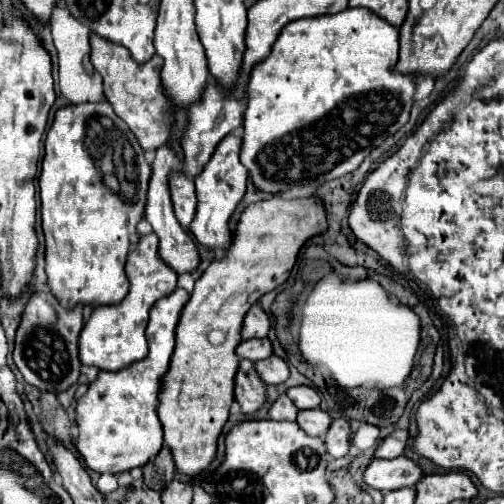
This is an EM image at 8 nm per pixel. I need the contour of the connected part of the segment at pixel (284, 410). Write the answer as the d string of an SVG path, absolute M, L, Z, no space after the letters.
M283 394L269 408L269 418L271 420L291 420L291 422L295 422L297 420L297 412L299 412L297 406Z

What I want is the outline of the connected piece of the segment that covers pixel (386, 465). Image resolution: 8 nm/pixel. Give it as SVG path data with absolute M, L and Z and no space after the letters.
M397 456L391 460L375 458L365 470L365 482L383 492L391 492L405 486L415 486L421 480L423 470L419 464L407 456Z

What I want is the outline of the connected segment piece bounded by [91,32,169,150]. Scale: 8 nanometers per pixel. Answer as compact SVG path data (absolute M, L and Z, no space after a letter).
M91 32L91 64L103 78L107 102L113 106L115 114L121 120L125 120L129 130L137 136L141 148L143 150L161 148L169 138L169 126L165 122L169 100L161 90L161 78L159 78L163 66L161 56L155 54L151 60L137 64L135 60L131 60L129 52L123 46L103 40L101 36Z

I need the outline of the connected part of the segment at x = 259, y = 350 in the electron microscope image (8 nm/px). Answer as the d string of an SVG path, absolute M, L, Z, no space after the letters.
M253 338L253 340L243 340L237 346L237 356L247 358L251 362L259 362L265 360L273 354L273 346L269 338Z

